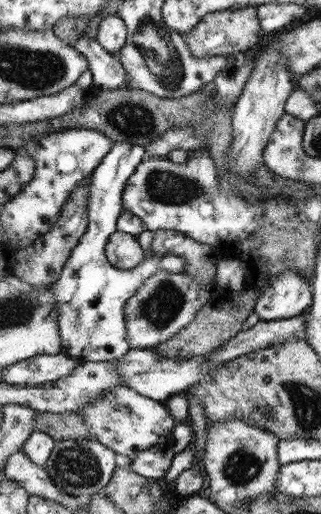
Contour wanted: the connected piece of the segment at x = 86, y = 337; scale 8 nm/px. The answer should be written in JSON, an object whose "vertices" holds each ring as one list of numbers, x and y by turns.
{"vertices":[[130,141,113,142,108,155,93,172,89,180,89,229,73,249,60,279,51,284,57,298,57,313,60,313,60,334,62,334,62,353,84,362,115,361,130,351,125,328,126,302,136,295,138,289,157,271,182,273,187,261,174,254,158,256,152,254,134,268,134,271,116,269,105,254,105,245,117,232,117,219,124,211,123,198,129,177,142,163,145,146,134,145]]}

